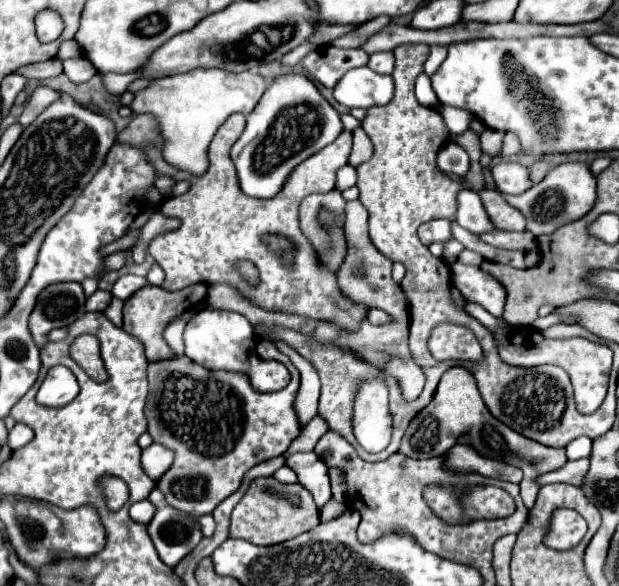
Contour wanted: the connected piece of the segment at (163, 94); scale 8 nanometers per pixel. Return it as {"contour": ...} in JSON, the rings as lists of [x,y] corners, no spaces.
{"contour":[[[195,69],[153,81],[147,89],[135,93],[131,111],[151,113],[157,117],[161,135],[165,137],[163,157],[167,163],[193,175],[201,175],[205,173],[205,167],[209,167],[207,147],[215,131],[231,113],[251,113],[265,89],[265,79],[255,73],[221,73],[221,69]]]}

